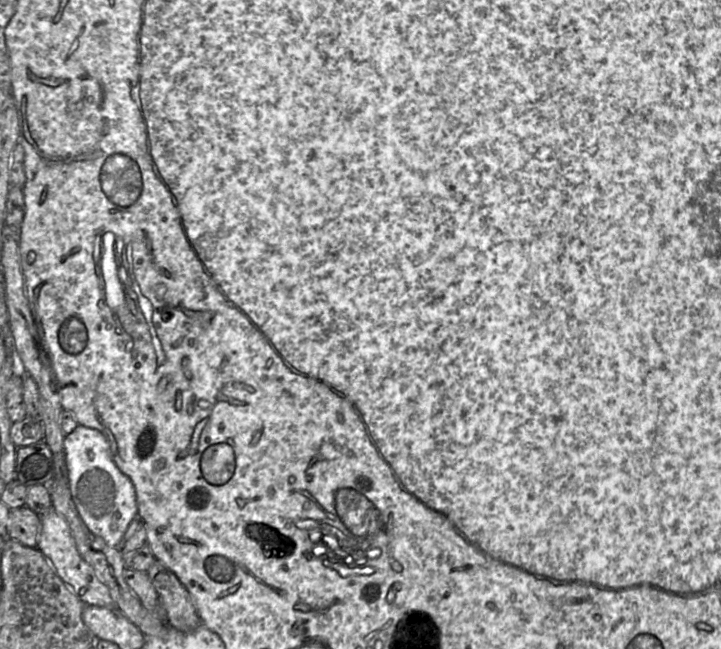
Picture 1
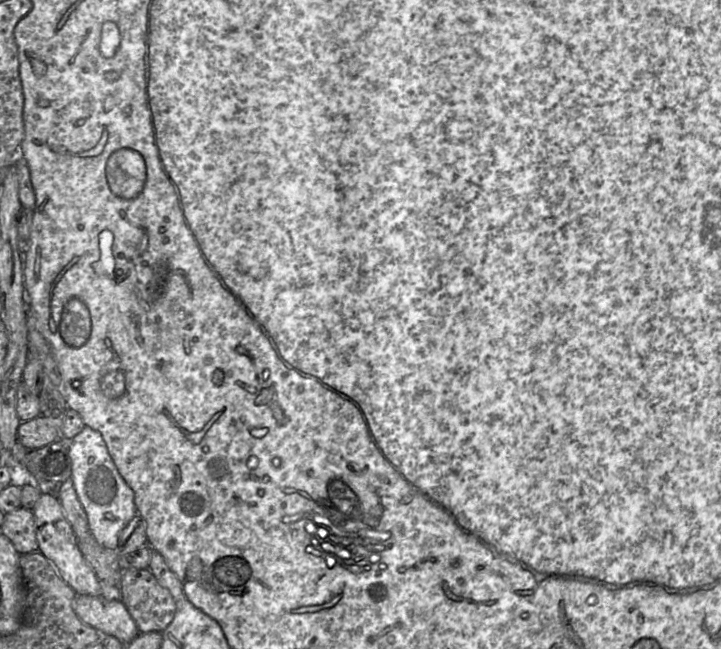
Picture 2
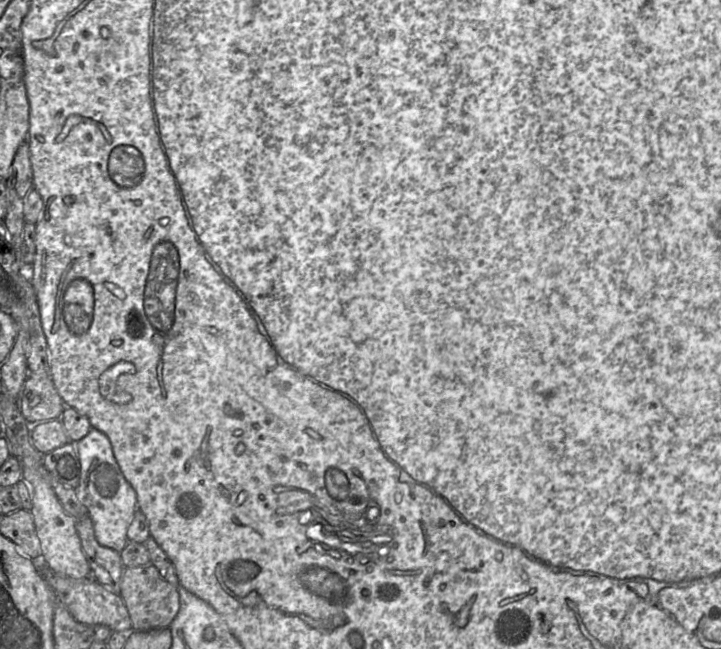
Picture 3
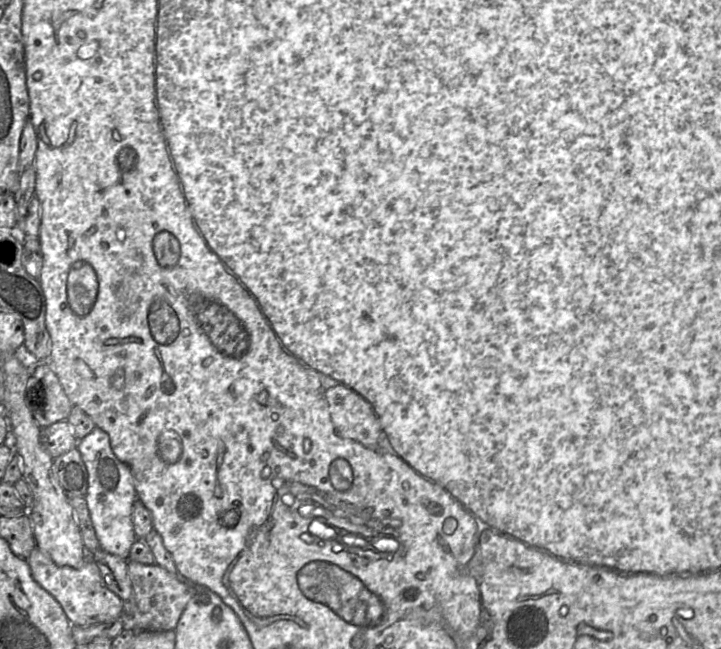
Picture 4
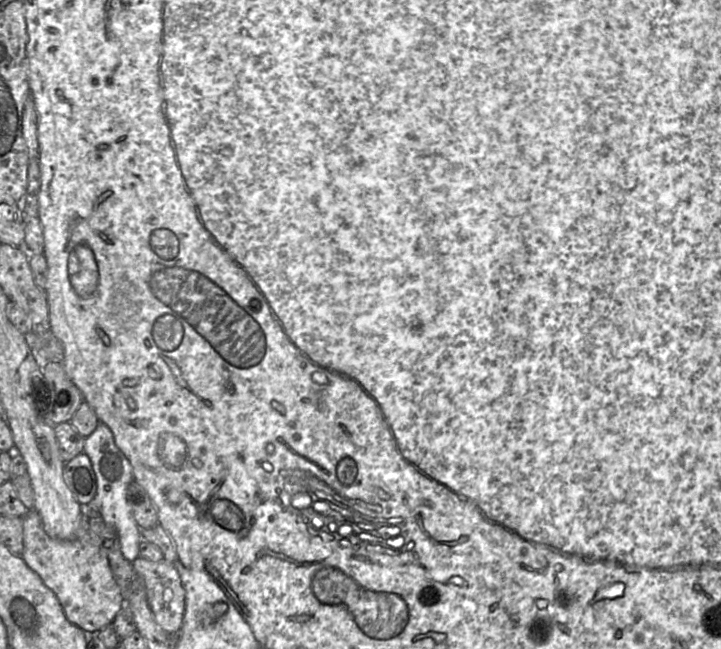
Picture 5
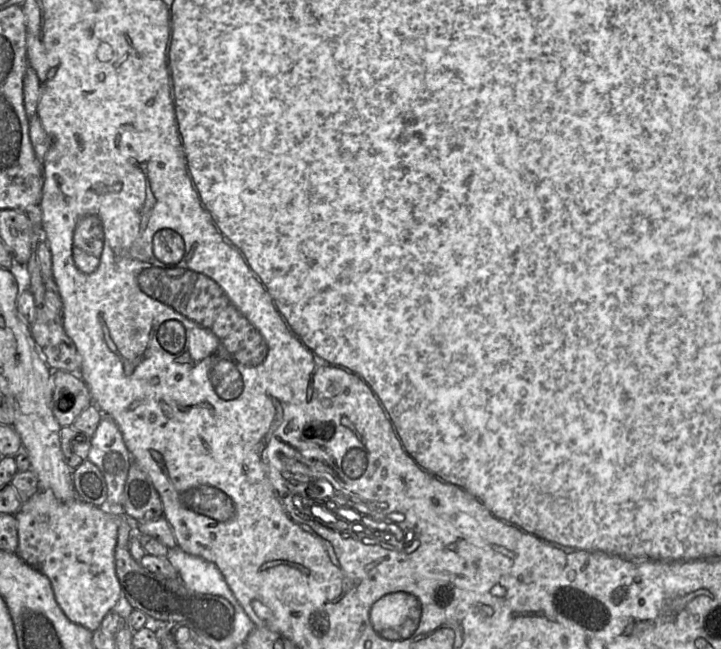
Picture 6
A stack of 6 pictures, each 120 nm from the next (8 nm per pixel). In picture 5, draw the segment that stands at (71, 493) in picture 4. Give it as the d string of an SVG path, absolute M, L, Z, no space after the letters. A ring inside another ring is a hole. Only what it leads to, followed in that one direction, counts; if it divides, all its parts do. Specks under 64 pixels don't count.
M84 452L64 464L64 480L76 500L86 506L97 491L96 476L90 458Z

